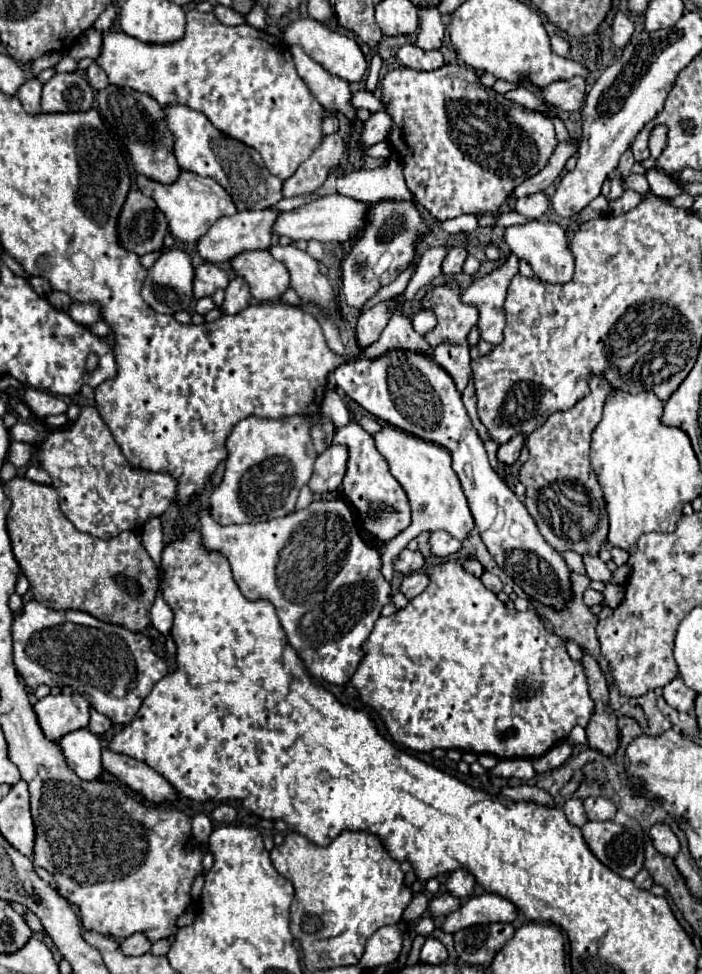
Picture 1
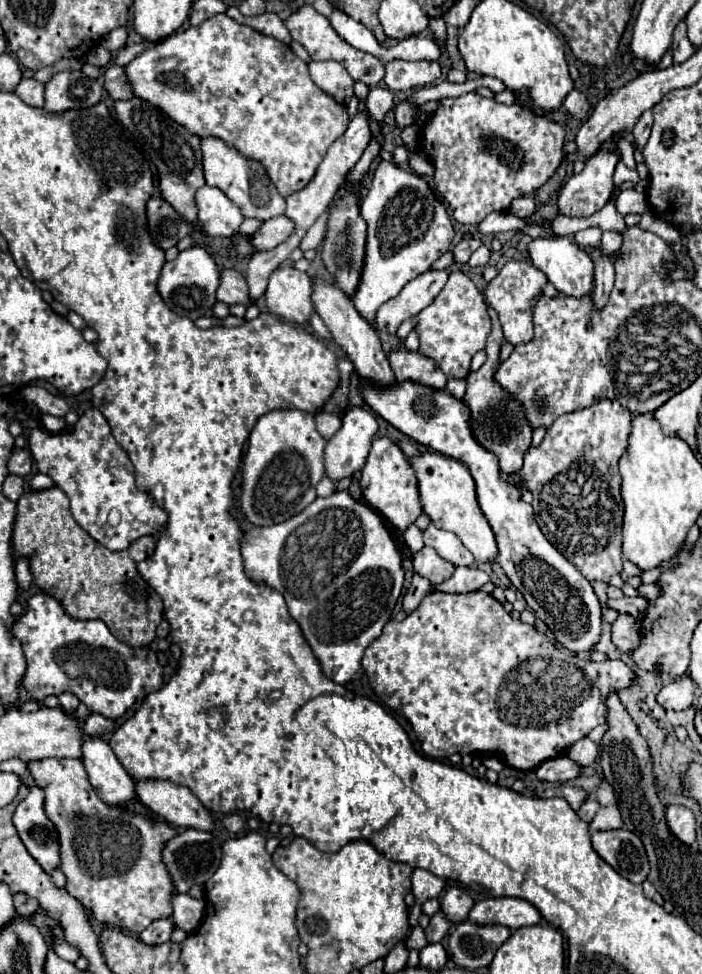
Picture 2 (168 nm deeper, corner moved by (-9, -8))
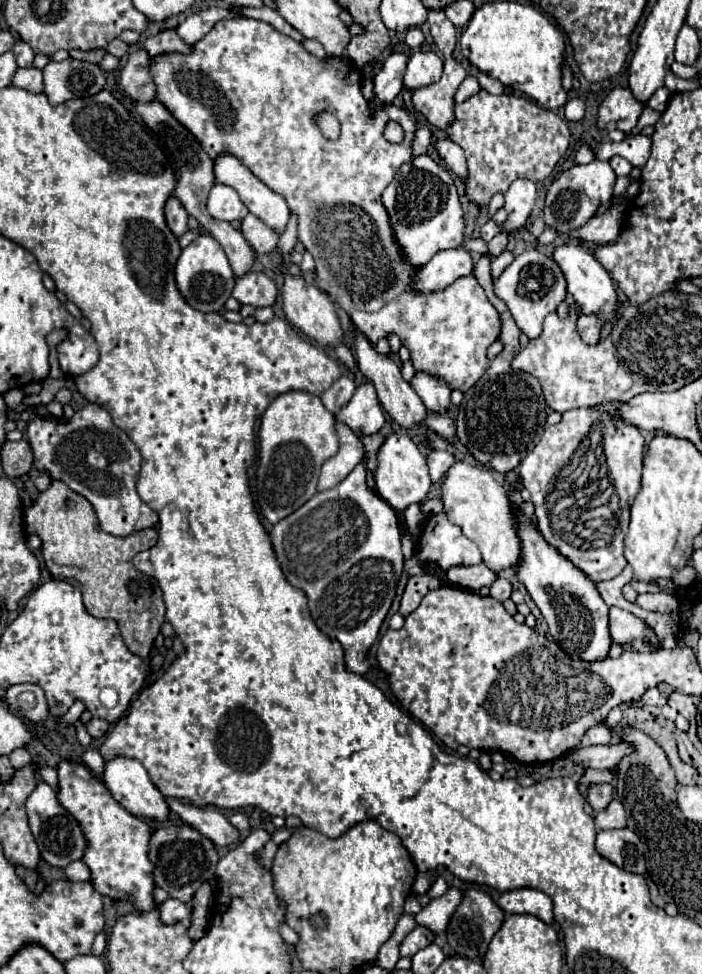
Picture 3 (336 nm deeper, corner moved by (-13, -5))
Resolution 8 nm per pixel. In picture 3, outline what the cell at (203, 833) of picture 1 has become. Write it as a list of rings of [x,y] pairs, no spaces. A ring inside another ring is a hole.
[[[163,826],[151,834],[149,860],[153,864],[155,886],[169,892],[171,898],[191,902],[197,888],[215,876],[215,866],[219,862],[217,850],[211,840],[191,826]]]

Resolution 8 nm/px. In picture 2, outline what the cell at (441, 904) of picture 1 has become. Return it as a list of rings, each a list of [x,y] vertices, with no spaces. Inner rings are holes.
[[[437,911],[437,913],[431,917],[429,927],[425,929],[429,943],[439,943],[439,941],[445,937],[445,933],[449,931],[449,927],[451,927],[451,921],[447,919],[447,915],[445,915],[443,911]]]

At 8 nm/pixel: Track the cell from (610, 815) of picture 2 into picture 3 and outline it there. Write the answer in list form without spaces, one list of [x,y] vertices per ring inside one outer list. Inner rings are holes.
[[[615,798],[611,804],[595,814],[595,826],[597,830],[613,830],[613,828],[623,828],[625,826],[625,808],[623,804]]]

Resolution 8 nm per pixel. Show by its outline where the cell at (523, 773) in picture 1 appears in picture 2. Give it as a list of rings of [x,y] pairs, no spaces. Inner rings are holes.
[[[555,757],[549,761],[543,761],[537,769],[535,775],[539,781],[571,781],[579,775],[579,767],[575,767],[575,763],[571,763],[571,759],[567,757]]]

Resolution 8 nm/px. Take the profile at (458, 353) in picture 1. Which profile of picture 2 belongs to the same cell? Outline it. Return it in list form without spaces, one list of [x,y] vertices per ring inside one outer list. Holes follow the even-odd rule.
[[[449,379],[445,389],[451,391],[451,395],[455,395],[457,399],[463,399],[465,391],[467,391],[467,379]]]

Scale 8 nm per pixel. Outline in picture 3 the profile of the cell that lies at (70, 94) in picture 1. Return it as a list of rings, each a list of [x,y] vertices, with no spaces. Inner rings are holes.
[[[49,60],[43,68],[43,86],[51,104],[61,104],[63,100],[97,94],[105,86],[105,74],[97,64],[85,60]]]

